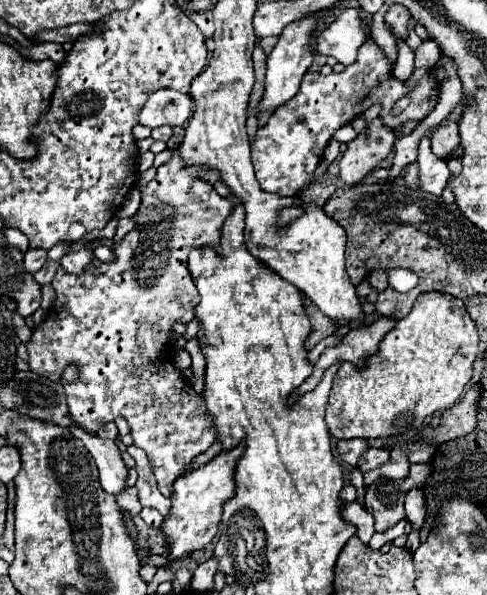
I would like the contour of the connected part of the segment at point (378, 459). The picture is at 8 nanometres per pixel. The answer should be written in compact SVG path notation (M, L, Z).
M370 449L370 451L362 457L358 469L360 469L362 473L368 473L368 471L384 465L386 461L390 461L390 451L388 451L388 449Z

